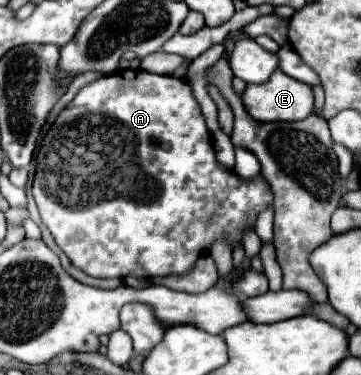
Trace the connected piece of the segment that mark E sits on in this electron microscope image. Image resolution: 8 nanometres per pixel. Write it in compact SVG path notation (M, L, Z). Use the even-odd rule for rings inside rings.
M275 71L275 75L271 75L271 79L263 85L247 85L245 93L243 93L243 105L247 109L247 113L255 119L255 121L301 121L303 117L309 117L313 113L313 89L289 75L285 75L283 71Z

